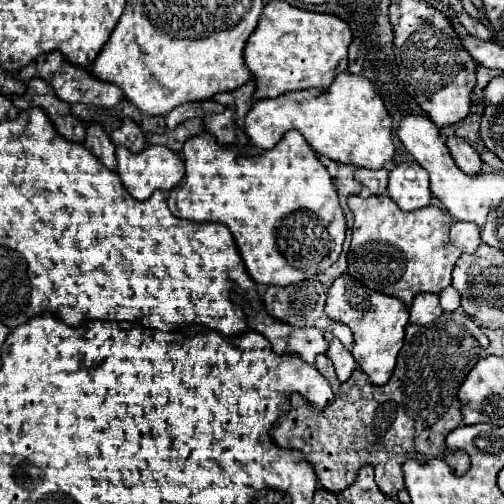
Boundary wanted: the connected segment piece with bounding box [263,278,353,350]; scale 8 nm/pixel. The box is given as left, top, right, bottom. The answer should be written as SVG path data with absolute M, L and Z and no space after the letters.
M313 278L291 284L291 286L281 286L281 288L279 286L267 286L265 292L263 292L263 304L265 304L267 312L271 316L275 316L277 320L287 322L287 324L295 324L295 326L313 326L313 328L319 328L319 330L331 330L351 350L353 334L351 334L349 326L343 326L341 322L327 318L327 314L323 312L325 298L327 298L325 286L319 280L313 280Z

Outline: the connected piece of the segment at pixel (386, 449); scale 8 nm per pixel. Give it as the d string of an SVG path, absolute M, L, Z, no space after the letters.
M443 312L429 326L409 324L405 328L405 344L399 352L393 376L389 378L389 382L385 386L371 384L371 380L367 378L367 374L363 374L361 368L355 368L353 376L347 382L339 382L329 356L319 354L315 368L329 380L335 400L321 410L321 408L311 406L299 394L293 394L291 396L291 414L285 414L275 422L275 426L271 428L271 436L279 446L299 448L305 454L305 458L311 462L311 466L317 474L321 488L337 494L355 480L355 474L361 466L373 464L377 486L381 488L383 494L395 498L397 492L403 488L401 466L405 460L415 458L415 460L423 462L423 458L449 454L449 448L445 446L445 436L463 424L461 404L455 396L457 396L463 380L471 372L471 368L481 358L487 356L487 352L485 352L487 346L489 346L489 338L469 316L463 316L459 312Z

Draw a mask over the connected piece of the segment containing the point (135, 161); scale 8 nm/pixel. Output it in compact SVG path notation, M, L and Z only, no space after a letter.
M117 146L117 172L127 192L135 200L147 200L147 196L151 196L155 190L169 192L173 186L177 186L185 176L185 164L177 152L167 150L165 146L147 146L137 154L125 146Z

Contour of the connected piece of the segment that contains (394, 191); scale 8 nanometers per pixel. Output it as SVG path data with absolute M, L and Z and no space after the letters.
M403 162L389 172L387 194L395 200L395 204L409 212L429 204L429 174L417 162Z

